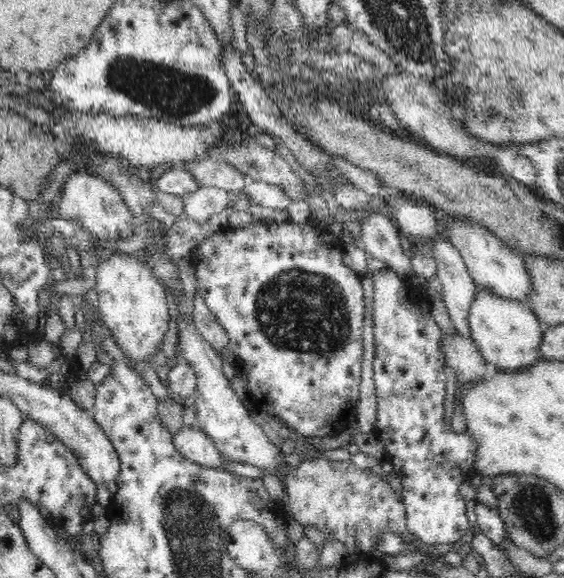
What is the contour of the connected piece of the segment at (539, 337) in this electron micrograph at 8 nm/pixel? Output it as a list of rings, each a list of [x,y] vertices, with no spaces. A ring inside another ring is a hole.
[[[476,284],[476,288],[476,299],[470,305],[470,313],[467,313],[470,336],[489,368],[519,370],[540,361],[543,358],[539,351],[543,346],[544,326],[531,309],[521,301],[503,299],[492,290],[483,289],[482,285]]]

